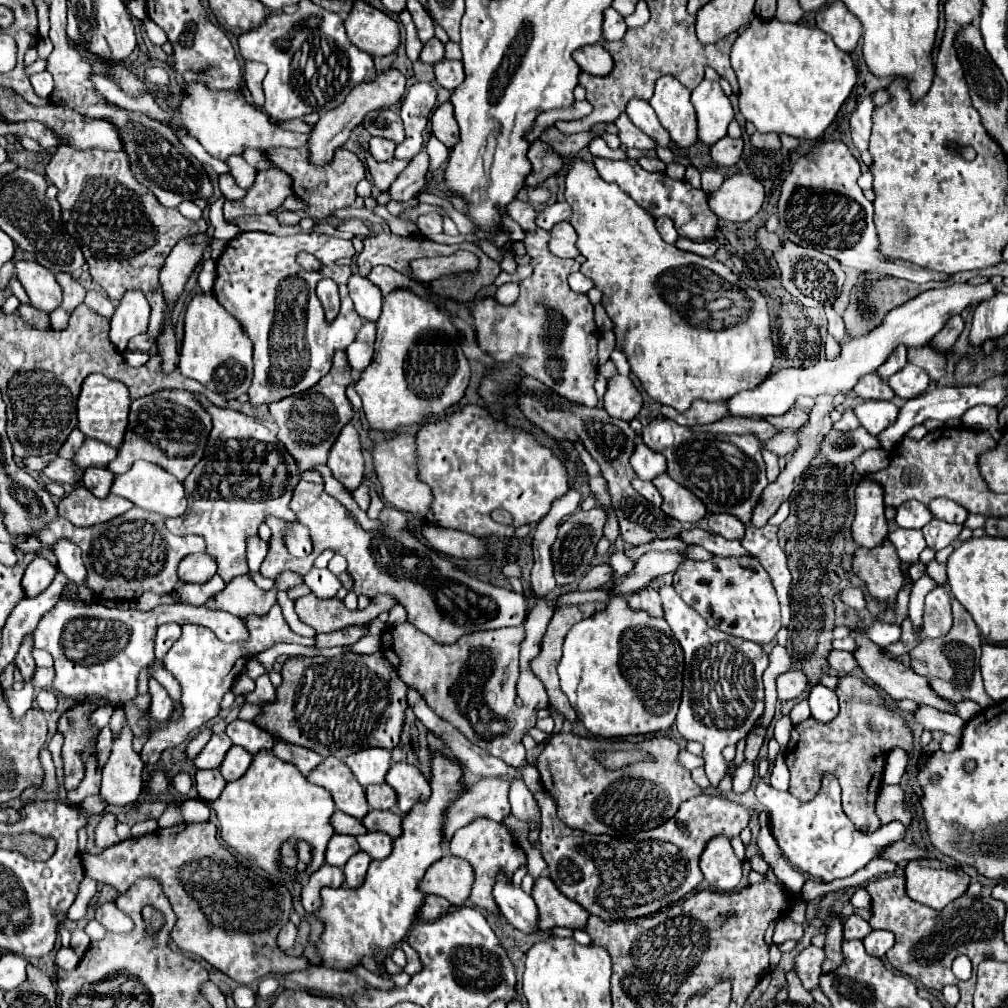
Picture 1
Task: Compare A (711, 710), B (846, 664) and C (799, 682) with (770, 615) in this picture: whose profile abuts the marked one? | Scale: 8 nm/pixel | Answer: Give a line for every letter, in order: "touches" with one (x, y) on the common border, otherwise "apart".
A: touches (707, 622)
B: apart
C: apart

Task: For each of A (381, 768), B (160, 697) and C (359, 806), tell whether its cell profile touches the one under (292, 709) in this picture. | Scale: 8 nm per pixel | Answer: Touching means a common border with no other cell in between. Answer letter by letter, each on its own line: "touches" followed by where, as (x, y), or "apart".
A: touches (368, 747)
B: apart
C: touches (334, 757)

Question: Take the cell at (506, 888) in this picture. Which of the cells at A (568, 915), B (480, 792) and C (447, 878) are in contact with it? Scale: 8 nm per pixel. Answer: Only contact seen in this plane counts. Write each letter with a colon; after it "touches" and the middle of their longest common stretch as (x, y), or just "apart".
A: touches (537, 910)
B: apart
C: apart

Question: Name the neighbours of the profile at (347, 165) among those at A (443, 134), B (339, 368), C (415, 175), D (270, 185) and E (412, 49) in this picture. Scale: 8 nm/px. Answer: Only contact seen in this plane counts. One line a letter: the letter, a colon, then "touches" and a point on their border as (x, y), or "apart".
A: apart
B: apart
C: apart
D: touches (286, 173)
E: apart

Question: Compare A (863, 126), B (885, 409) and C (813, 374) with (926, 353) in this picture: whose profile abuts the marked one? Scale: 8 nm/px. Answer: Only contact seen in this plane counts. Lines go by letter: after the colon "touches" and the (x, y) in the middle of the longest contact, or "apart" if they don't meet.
A: apart
B: apart
C: touches (917, 347)

